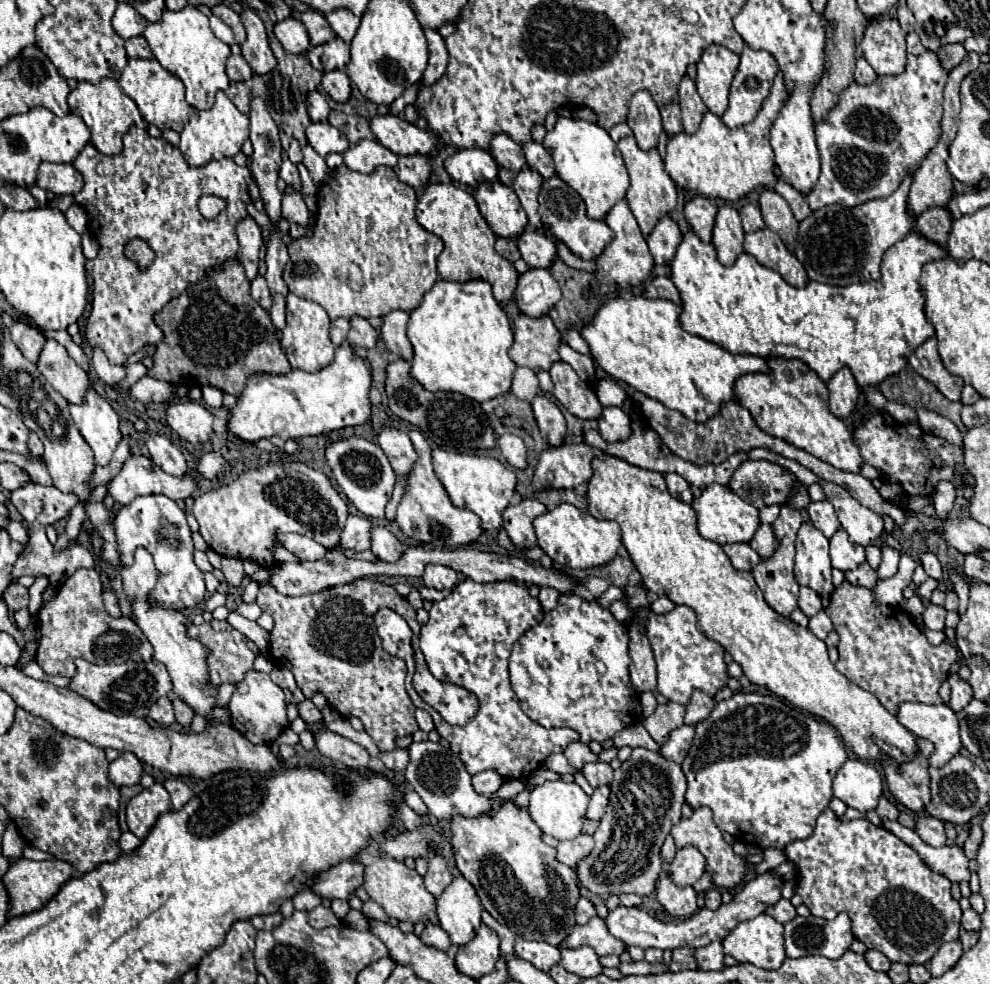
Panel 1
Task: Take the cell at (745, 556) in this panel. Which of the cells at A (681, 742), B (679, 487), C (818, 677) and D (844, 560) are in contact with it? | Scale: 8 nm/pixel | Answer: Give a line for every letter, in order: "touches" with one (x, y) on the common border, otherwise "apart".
A: apart
B: apart
C: touches (731, 561)
D: apart

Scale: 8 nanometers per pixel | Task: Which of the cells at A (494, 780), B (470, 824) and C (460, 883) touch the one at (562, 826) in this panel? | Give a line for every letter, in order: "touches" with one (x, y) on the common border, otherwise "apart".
A: apart
B: touches (534, 821)
C: apart

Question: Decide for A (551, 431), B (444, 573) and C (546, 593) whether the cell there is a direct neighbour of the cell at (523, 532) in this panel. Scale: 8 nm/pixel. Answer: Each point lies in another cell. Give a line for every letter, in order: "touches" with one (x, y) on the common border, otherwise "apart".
A: apart
B: apart
C: apart

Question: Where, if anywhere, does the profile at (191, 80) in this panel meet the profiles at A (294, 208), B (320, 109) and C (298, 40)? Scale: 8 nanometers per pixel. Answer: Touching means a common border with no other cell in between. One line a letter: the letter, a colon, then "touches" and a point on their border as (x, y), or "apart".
A: apart
B: apart
C: apart

